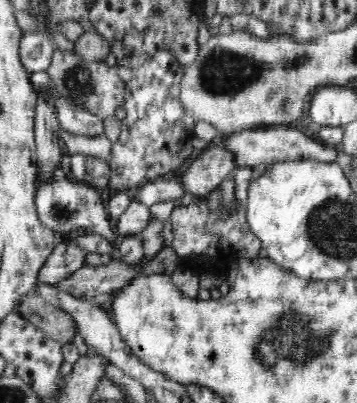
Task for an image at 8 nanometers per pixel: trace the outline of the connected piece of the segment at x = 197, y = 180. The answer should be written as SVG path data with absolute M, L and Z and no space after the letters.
M211 144L181 175L181 186L187 194L207 196L236 168L231 152Z

